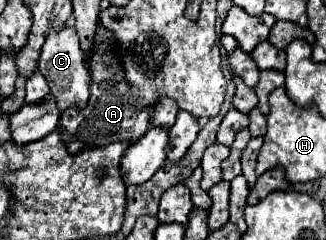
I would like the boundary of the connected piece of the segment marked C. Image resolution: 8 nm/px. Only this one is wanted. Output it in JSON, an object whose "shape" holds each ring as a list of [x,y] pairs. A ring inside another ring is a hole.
{"shape":[[[63,27],[59,31],[49,31],[45,37],[45,45],[39,55],[39,71],[47,79],[51,93],[57,99],[59,109],[71,107],[71,103],[77,103],[77,107],[85,107],[89,99],[89,73],[85,71],[85,55],[79,47],[79,39],[73,27]]]}

